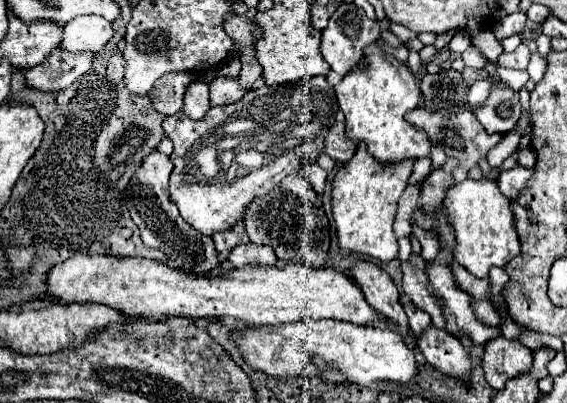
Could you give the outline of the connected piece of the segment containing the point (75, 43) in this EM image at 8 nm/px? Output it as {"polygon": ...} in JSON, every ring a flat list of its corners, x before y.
{"polygon":[[79,16,63,26,63,40,59,44,65,52,97,54,113,36,111,22,101,16]]}

